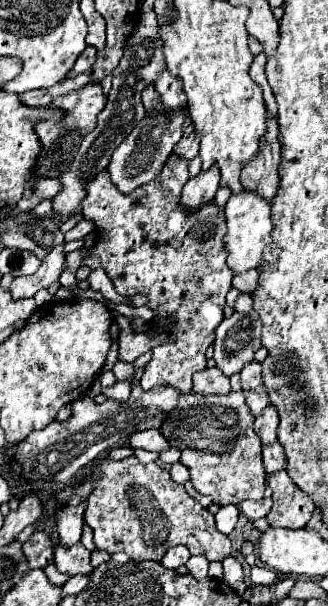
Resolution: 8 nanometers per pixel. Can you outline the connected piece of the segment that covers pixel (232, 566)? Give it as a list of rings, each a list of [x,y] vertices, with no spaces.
[[[227,557],[227,559],[223,561],[223,569],[225,569],[223,581],[225,581],[229,587],[233,587],[237,581],[243,581],[243,567],[241,567],[241,563],[239,563],[237,559]]]

